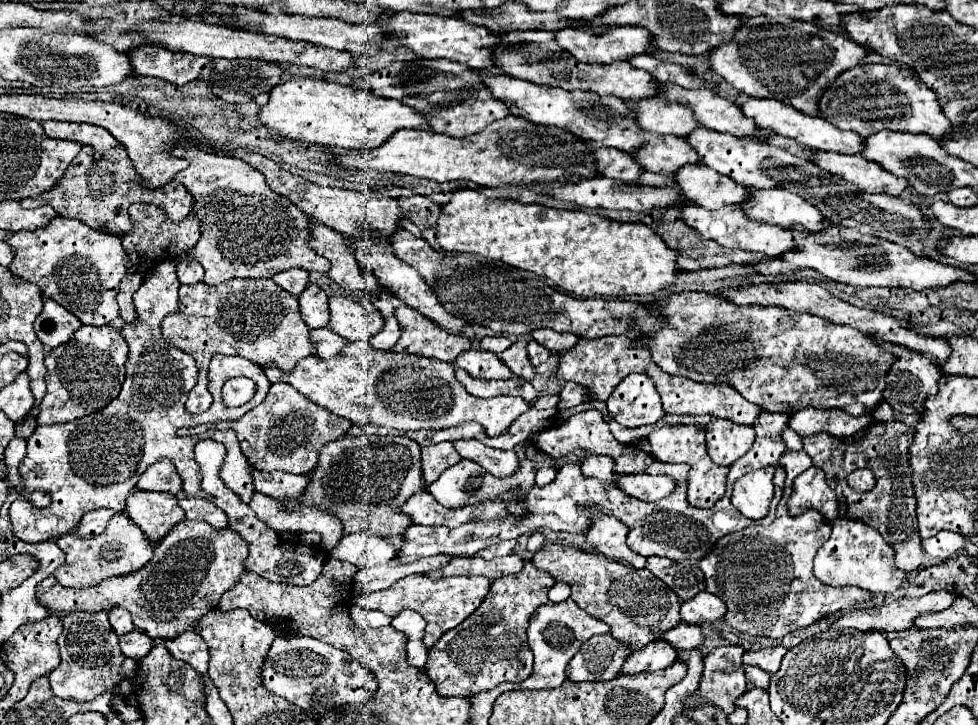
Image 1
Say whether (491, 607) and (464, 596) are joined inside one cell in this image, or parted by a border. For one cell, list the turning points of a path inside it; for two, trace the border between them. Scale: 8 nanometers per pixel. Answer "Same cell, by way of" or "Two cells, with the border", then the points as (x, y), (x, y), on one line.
Two cells, with the border (428, 648), (431, 648), (448, 630), (459, 626), (470, 614), (473, 614), (478, 609), (484, 598), (487, 598), (491, 581)

